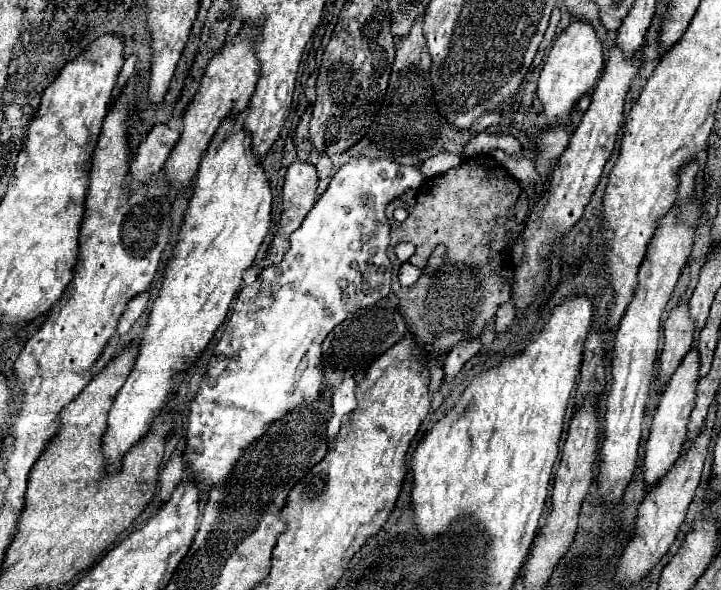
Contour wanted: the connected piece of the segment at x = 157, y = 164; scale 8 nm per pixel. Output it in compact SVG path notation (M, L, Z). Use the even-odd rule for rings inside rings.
M163 124L153 126L151 132L147 134L147 138L137 148L137 156L131 164L129 186L139 188L147 176L157 174L157 170L161 170L165 160L169 158L179 136L181 136L181 132L175 128L167 128Z

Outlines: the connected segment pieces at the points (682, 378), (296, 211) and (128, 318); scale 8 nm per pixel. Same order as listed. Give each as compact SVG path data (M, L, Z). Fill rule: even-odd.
M691 348L687 352L687 356L681 360L675 374L671 376L669 384L665 386L659 406L657 406L657 412L653 416L651 432L649 432L647 446L645 446L645 466L643 466L647 486L657 482L671 468L671 464L679 458L679 454L683 450L683 442L687 438L689 414L693 412L693 402L697 396L697 378L699 378L699 350Z
M295 160L285 174L283 184L283 214L279 222L279 232L275 234L267 258L279 264L289 250L289 236L297 230L307 216L307 212L317 202L317 170L313 164Z
M149 292L139 294L139 298L133 298L133 302L127 304L127 310L125 310L125 314L121 316L121 322L119 322L119 334L127 334L129 332L129 328L143 314L143 310L147 306L147 300L149 300Z

